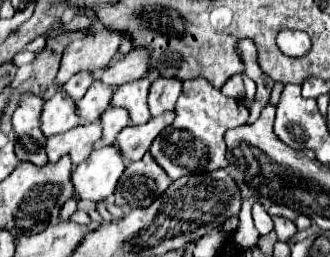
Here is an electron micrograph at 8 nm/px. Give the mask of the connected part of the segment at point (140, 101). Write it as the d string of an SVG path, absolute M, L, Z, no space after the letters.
M134 80L134 82L122 84L114 90L110 98L110 106L126 108L130 114L130 126L146 124L150 120L148 102L146 102L148 88L150 88L150 80Z

